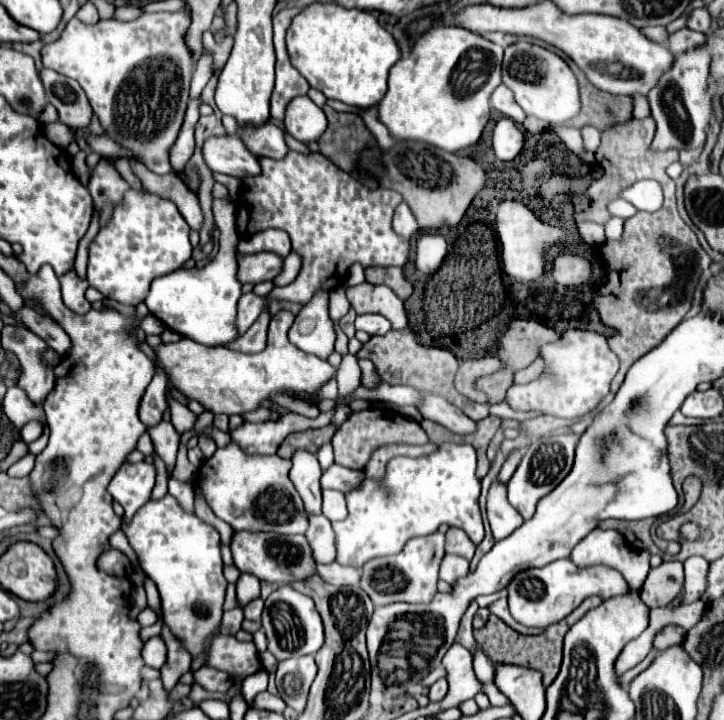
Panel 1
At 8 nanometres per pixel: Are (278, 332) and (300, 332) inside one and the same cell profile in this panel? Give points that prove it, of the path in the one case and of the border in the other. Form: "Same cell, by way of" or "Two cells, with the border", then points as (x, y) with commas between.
Two cells, with the border (295, 316), (292, 327), (288, 332), (290, 342), (306, 354), (327, 360)

